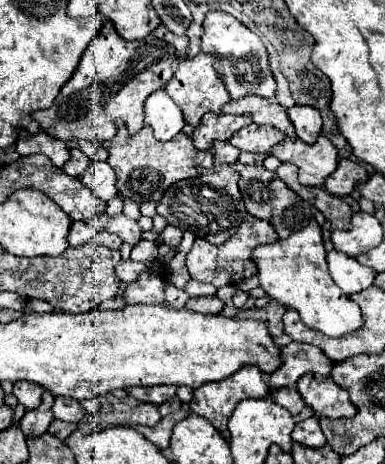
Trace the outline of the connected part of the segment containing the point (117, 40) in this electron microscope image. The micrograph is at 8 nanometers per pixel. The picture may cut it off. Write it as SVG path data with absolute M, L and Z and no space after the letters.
M106 22L102 26L102 30L94 36L94 40L90 42L90 46L86 48L76 72L70 76L70 80L62 86L58 98L54 100L54 104L46 110L34 112L34 120L40 124L40 130L50 134L52 138L70 142L70 140L110 140L116 134L116 120L122 120L128 128L128 132L138 132L144 126L144 112L142 112L142 104L144 100L158 88L162 88L170 76L176 70L176 56L174 56L174 48L170 48L166 42L156 40L154 36L148 36L144 40L136 40L136 42L126 42L122 40L114 26L110 22Z

